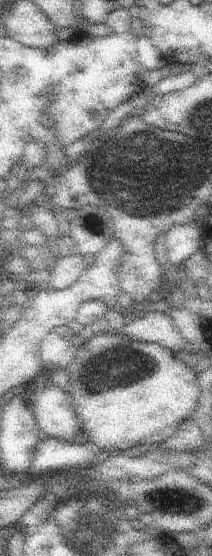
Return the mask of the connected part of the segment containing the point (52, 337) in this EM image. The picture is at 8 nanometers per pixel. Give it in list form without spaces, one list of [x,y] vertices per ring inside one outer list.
[[[61,326],[47,332],[47,336],[39,344],[41,364],[45,368],[63,368],[71,364],[75,356],[73,338],[75,338],[75,332],[71,330],[71,326]]]

